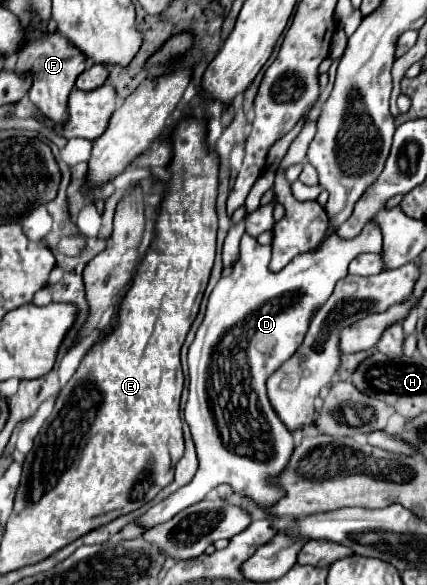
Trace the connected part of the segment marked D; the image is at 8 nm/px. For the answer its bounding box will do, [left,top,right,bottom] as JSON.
[134,221,382,529]

